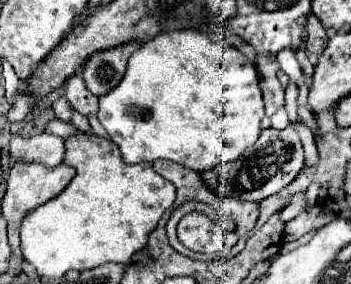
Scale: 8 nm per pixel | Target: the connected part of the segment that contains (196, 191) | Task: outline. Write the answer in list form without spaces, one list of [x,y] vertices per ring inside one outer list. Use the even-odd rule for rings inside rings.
[[[157,160],[157,162],[153,162],[153,168],[159,176],[163,176],[171,184],[175,184],[177,198],[173,202],[173,208],[185,204],[185,200],[189,200],[189,202],[197,200],[197,202],[209,204],[213,198],[217,198],[217,196],[213,196],[213,192],[209,192],[201,184],[197,172],[181,168],[181,164],[173,164],[173,162],[167,162],[167,160]]]

